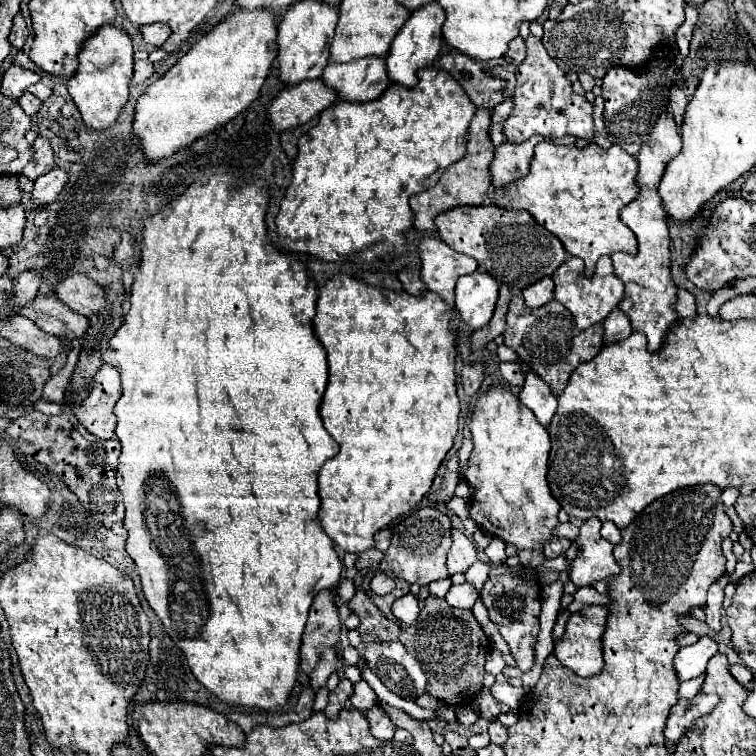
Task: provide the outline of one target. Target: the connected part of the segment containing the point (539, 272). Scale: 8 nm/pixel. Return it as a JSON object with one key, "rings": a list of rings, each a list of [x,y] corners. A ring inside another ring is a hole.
{"rings":[[[456,206],[436,216],[438,236],[456,252],[468,254],[478,262],[478,268],[492,274],[500,284],[512,290],[524,290],[554,270],[566,260],[566,250],[556,236],[550,236],[528,212],[482,206]]]}

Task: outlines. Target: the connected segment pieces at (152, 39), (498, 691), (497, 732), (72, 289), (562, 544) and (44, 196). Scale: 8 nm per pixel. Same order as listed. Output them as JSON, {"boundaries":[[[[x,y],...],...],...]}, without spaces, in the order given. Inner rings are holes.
{"boundaries":[[[[162,22],[144,24],[144,26],[140,26],[140,34],[142,34],[142,38],[144,38],[148,44],[160,48],[160,46],[166,42],[166,38],[170,36],[170,26],[168,26],[168,24],[162,24]]],[[[494,682],[492,688],[490,688],[490,692],[492,692],[492,696],[498,702],[510,706],[512,710],[518,710],[520,704],[522,704],[522,700],[524,700],[524,690],[522,688],[514,688],[510,684],[498,684],[498,682]]],[[[494,720],[494,722],[490,724],[488,734],[490,734],[490,740],[492,740],[494,744],[498,744],[498,746],[502,746],[502,744],[506,742],[506,738],[508,738],[508,730],[506,730],[506,726],[502,726],[498,720]]],[[[74,272],[74,274],[66,276],[62,282],[58,282],[54,286],[54,292],[62,304],[66,304],[68,308],[72,308],[74,312],[78,312],[86,318],[96,314],[104,304],[102,286],[96,284],[94,280],[86,278],[80,272]]],[[[552,538],[550,542],[544,544],[544,554],[546,554],[546,558],[556,558],[556,556],[564,554],[570,548],[570,544],[572,542],[566,538]]],[[[54,168],[54,170],[42,174],[34,182],[34,190],[32,190],[34,204],[42,206],[42,204],[54,202],[58,198],[58,194],[62,192],[66,182],[68,182],[68,172],[64,168]]]]}

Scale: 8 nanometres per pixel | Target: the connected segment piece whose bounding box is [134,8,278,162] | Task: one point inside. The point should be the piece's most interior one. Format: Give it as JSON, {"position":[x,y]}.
{"position":[221,75]}

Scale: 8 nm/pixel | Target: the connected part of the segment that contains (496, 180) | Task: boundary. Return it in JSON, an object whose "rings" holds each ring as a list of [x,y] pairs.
{"rings":[[[534,136],[526,142],[514,144],[514,142],[502,142],[496,146],[494,162],[490,166],[490,176],[494,186],[504,186],[508,182],[514,182],[530,170],[530,160],[534,156],[534,146],[540,142],[540,136]]]}

